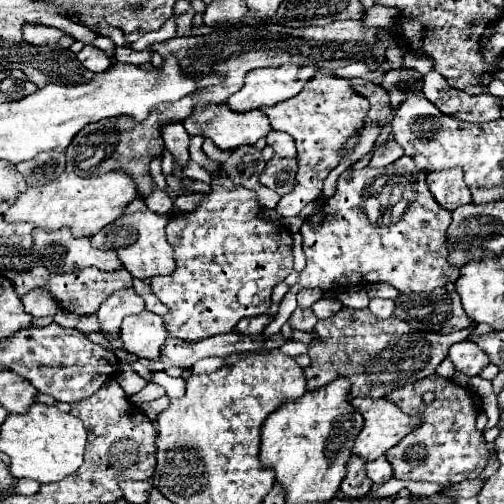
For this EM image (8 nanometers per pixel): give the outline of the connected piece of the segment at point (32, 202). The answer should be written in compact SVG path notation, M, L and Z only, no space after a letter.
M106 172L106 174L92 174L92 176L76 176L76 174L62 174L54 182L28 188L4 214L8 222L34 222L46 230L58 230L70 226L76 236L80 234L96 234L104 226L116 222L124 216L124 208L138 198L136 182L126 172Z

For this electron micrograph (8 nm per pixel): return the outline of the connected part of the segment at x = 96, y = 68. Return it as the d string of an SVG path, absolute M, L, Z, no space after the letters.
M84 46L76 56L84 64L84 68L90 70L90 72L106 72L110 68L110 64L112 64L110 58L102 50L98 50L94 46Z

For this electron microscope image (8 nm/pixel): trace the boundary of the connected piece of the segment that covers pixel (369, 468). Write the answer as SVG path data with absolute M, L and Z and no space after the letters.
M384 456L366 462L366 472L368 472L368 476L370 476L370 480L372 480L374 484L384 484L384 482L388 482L388 480L392 478L392 474L394 474L390 462L388 462Z

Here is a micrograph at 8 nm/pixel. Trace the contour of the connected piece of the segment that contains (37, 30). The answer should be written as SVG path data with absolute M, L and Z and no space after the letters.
M24 24L22 36L28 44L34 46L50 46L50 48L70 48L75 42L69 34L49 26L38 26L38 24Z

